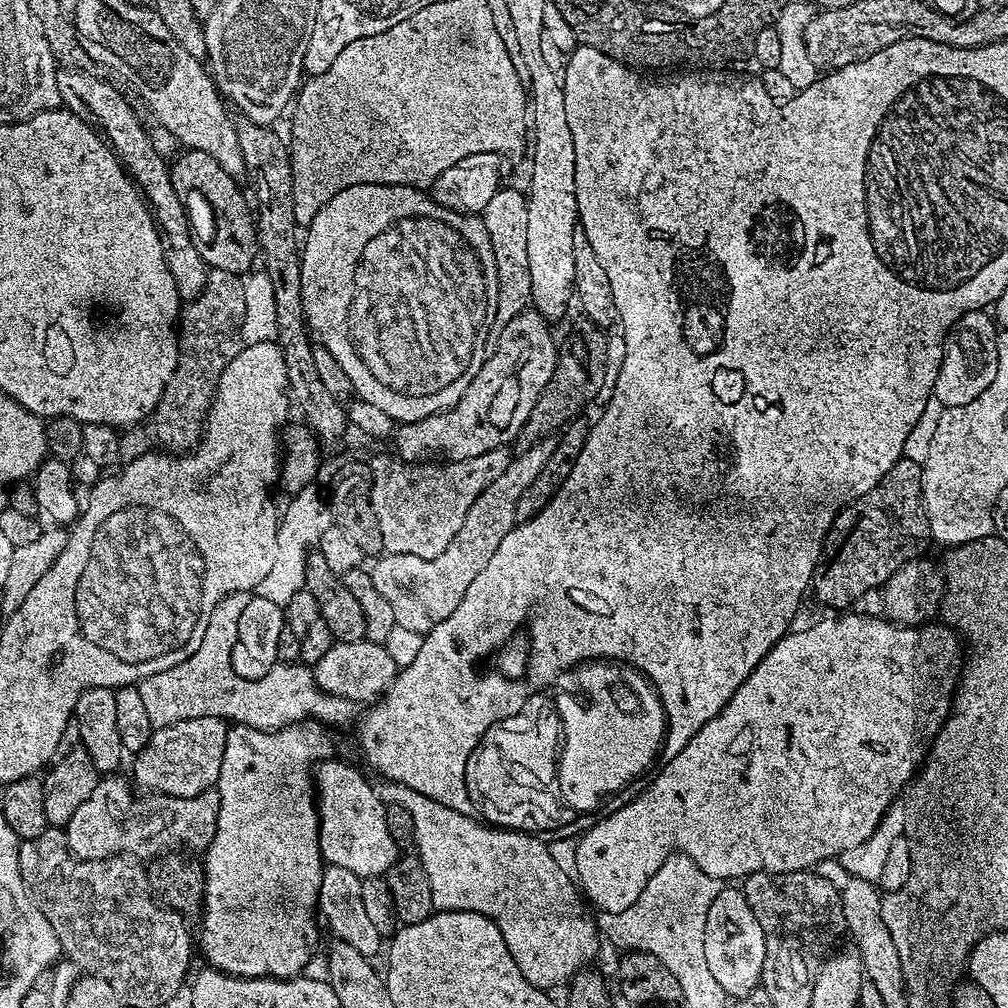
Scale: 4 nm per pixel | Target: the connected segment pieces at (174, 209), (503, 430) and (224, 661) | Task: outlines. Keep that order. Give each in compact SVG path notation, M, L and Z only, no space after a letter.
M75 68L57 71L60 103L67 111L73 112L81 120L87 120L89 125L102 133L115 159L120 161L121 168L128 173L131 183L136 185L146 201L155 231L160 234L162 255L166 258L169 274L174 278L177 297L184 302L198 298L198 294L202 294L202 286L206 286L210 269L202 254L198 254L198 246L192 244L192 226L174 190L169 161L160 156L158 150L154 150L148 129L143 123L140 125L131 102L110 81L99 80L92 74L91 71Z
M525 310L518 313L504 328L499 329L496 349L487 353L484 365L474 374L474 382L466 386L462 398L452 408L445 412L435 412L433 416L422 418L418 422L400 424L395 429L395 455L410 464L425 462L447 462L450 460L465 460L478 458L478 454L486 454L486 450L494 450L511 445L516 435L522 430L526 418L530 418L530 410L534 410L534 402L542 394L546 382L554 374L554 366L558 355L557 341L552 341L549 321L536 313L535 310Z
M235 592L226 598L222 598L222 602L218 602L218 606L214 606L214 615L212 616L212 624L208 627L208 634L204 639L204 654L196 653L188 664L170 666L170 670L162 670L158 674L150 674L146 679L140 681L138 687L142 694L142 703L146 705L146 711L152 723L153 729L170 726L176 722L186 722L192 718L202 718L204 708L196 706L180 706L180 698L202 698L202 668L204 662L220 668L218 672L224 676L214 676L214 680L208 684L212 684L212 688L222 688L224 680L224 688L238 688L238 694L242 698L242 710L238 710L234 706L234 700L230 700L230 696L226 698L218 698L218 704L232 704L232 708L224 708L220 710L220 716L228 722L232 722L232 714L244 712L242 718L246 718L246 722L252 722L252 728L261 728L264 732L275 732L278 728L284 728L288 724L295 724L299 721L315 718L320 722L329 722L328 720L337 720L338 723L344 724L352 716L353 701L342 698L341 696L329 696L318 690L313 673L304 666L277 666L271 668L269 672L262 678L257 680L247 680L241 676L232 678L230 670L232 662L232 651L234 650L234 642L238 638L238 618L242 618L242 610L246 610L246 602L250 599L249 593Z

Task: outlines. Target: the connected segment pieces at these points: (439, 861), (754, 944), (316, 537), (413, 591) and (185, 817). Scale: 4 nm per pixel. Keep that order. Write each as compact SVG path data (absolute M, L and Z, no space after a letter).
M384 782L381 785L379 785L378 791L380 800L385 806L401 804L406 806L406 810L410 810L410 814L414 817L414 838L416 839L414 852L415 855L420 857L422 870L426 870L426 878L430 881L430 898L432 899L433 909L442 912L477 912L493 920L498 926L498 930L502 930L502 938L506 938L506 946L510 950L518 970L522 970L522 978L526 978L526 982L530 982L536 988L552 990L555 984L561 983L560 985L563 985L571 980L580 969L589 967L593 963L592 959L595 958L596 951L600 948L600 942L602 943L601 937L598 935L597 921L594 919L589 905L582 897L577 881L568 877L565 871L561 871L561 867L553 861L548 845L543 839L526 832L489 826L479 819L463 816L458 814L458 810L450 810L450 806L442 806L442 802L434 802L434 798L426 798L426 794L418 794L418 790L410 790L410 786L405 784Z
M721 887L718 898L710 902L710 914L706 914L706 966L710 966L710 974L714 974L718 986L722 986L727 996L739 998L760 987L762 962L765 958L766 938L762 934L762 926L758 926L758 918L754 918L754 910L750 910L750 902L746 902L739 887Z
M316 486L303 488L289 500L292 501L285 508L283 505L278 516L278 551L274 553L274 562L266 578L262 578L262 582L258 582L254 589L255 595L270 598L270 602L281 606L288 604L294 594L305 591L306 557L313 546L319 545L322 534L326 534L326 530L330 530L333 524L325 493L320 493Z
M545 437L534 447L519 451L502 470L501 477L486 486L486 490L474 500L454 541L441 554L426 559L412 554L385 553L373 561L374 566L369 569L371 582L393 607L397 627L424 636L458 608L467 587L490 561L506 534L516 526L518 501L545 468L555 448L556 440Z
M120 774L101 778L90 798L86 798L86 802L78 806L74 818L70 818L66 826L68 850L77 860L108 860L111 856L127 854L148 862L173 850L189 848L193 853L200 854L210 846L218 826L220 805L220 794L215 788L194 798L159 794L135 796L133 785L125 780Z

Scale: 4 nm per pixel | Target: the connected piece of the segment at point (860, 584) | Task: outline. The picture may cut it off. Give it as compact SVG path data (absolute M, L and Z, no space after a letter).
M901 458L898 462L894 462L894 466L890 466L890 470L886 470L886 474L878 483L870 490L866 490L866 494L862 494L862 498L852 501L846 507L840 509L840 513L834 518L834 522L828 531L828 537L824 539L824 549L820 552L820 560L816 564L816 569L812 575L810 585L811 595L816 595L816 600L820 604L825 604L828 610L848 610L861 594L866 594L866 590L874 590L880 588L890 578L890 574L894 574L894 570L898 570L898 566L902 566L911 560L919 560L925 555L924 552L930 545L930 537L928 534L928 519L926 518L926 510L922 502L922 465L918 462L910 462Z

